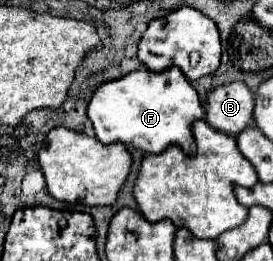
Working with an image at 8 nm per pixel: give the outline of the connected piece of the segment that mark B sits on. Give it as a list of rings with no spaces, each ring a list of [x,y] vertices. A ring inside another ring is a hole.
[[[228,82],[208,90],[206,96],[206,122],[226,134],[236,136],[252,124],[254,94],[244,82]]]

